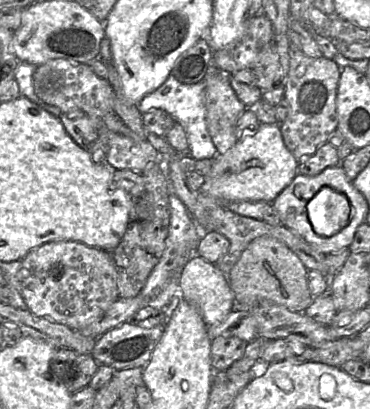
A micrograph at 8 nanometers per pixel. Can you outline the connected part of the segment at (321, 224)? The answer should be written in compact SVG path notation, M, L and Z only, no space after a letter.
M322 188L307 204L309 219L314 230L323 236L332 236L350 221L351 205L340 192Z

